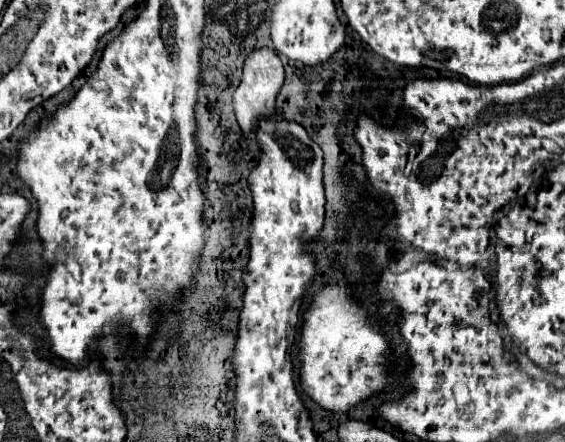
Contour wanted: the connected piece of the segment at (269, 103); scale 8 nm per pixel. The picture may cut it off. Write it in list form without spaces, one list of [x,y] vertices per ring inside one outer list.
[[[266,47],[258,49],[246,59],[244,75],[242,75],[242,81],[240,81],[238,89],[234,91],[234,103],[232,103],[244,139],[248,139],[252,127],[260,119],[270,117],[276,111],[276,99],[278,99],[278,93],[280,93],[282,85],[284,85],[284,67],[282,67],[280,57],[272,49],[266,49]]]

